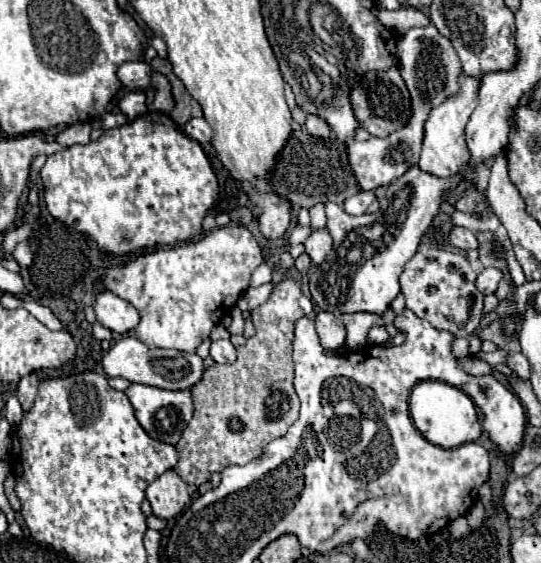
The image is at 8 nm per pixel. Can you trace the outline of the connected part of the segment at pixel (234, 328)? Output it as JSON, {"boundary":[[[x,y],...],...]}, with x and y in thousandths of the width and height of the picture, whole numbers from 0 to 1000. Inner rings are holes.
{"boundary":[[[438,542],[427,552],[429,572],[420,583],[427,595],[449,595],[453,568],[447,561],[447,552]]]}

